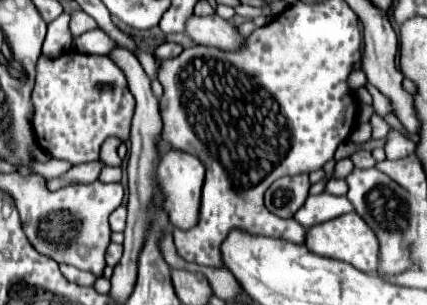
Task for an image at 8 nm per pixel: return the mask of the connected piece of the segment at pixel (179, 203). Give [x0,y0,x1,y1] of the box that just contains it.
[159,149,205,229]

